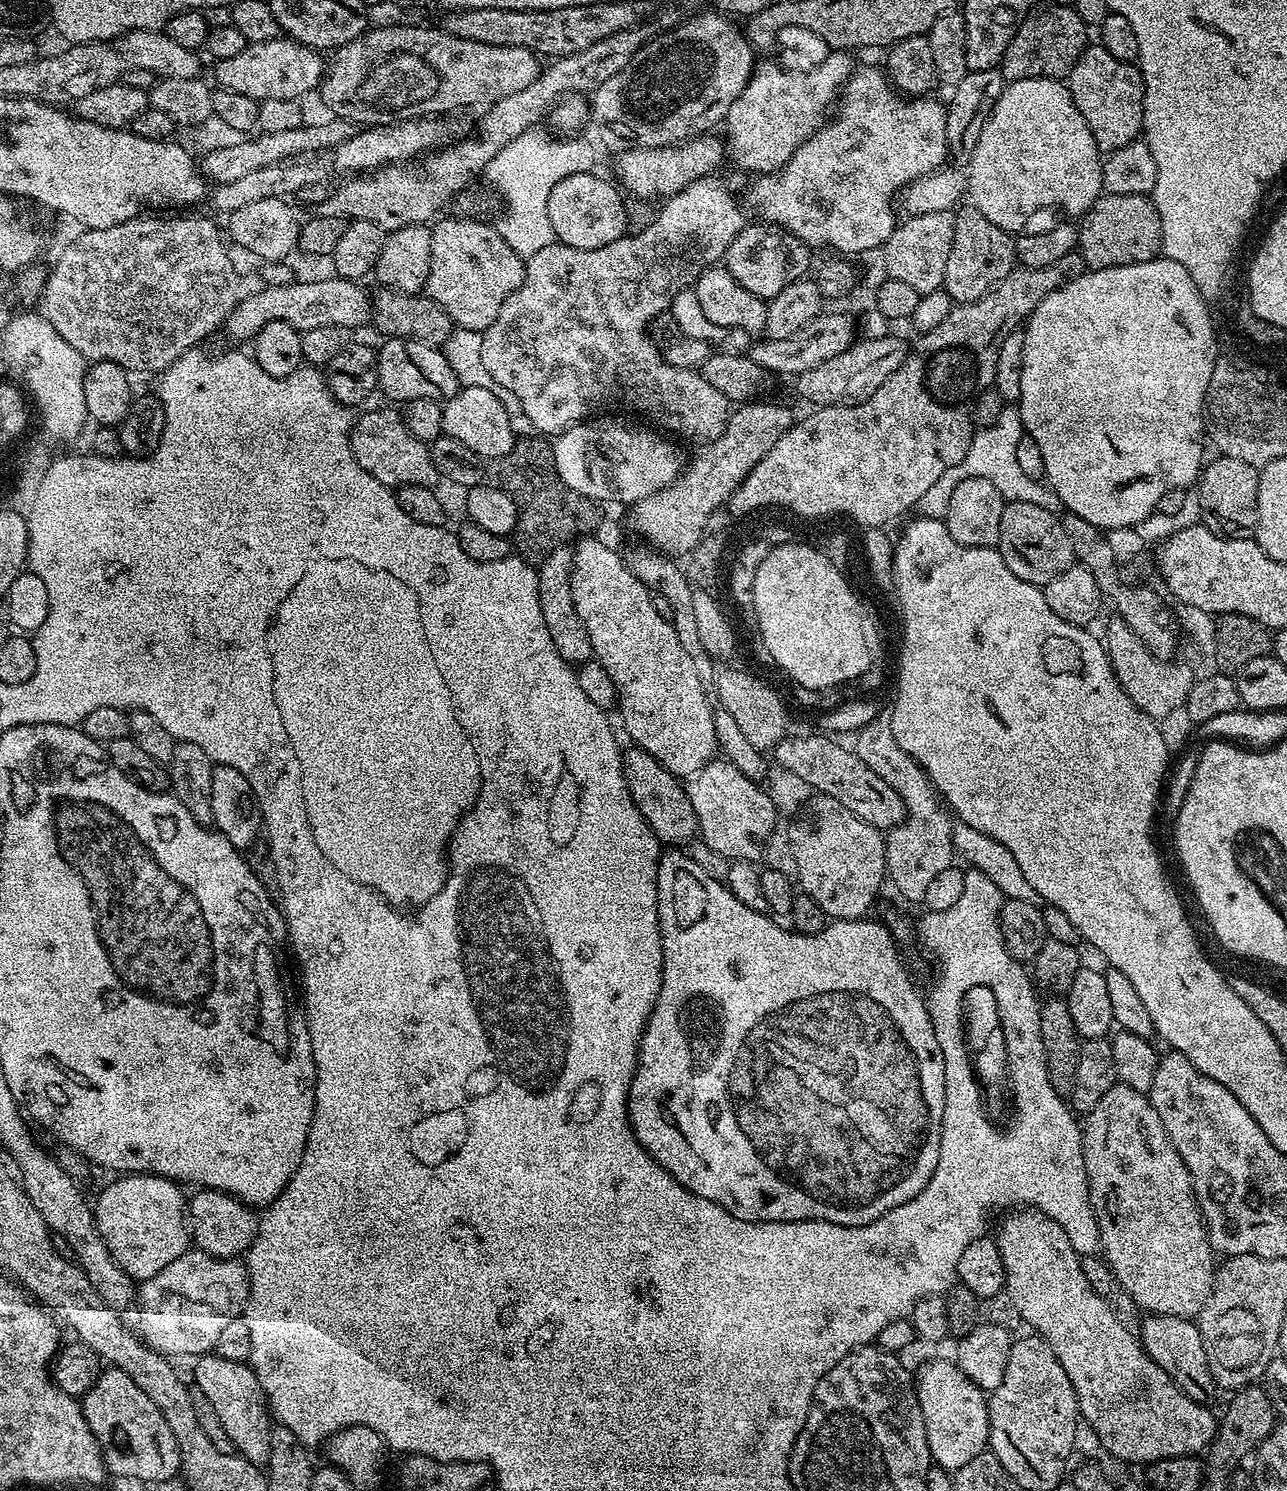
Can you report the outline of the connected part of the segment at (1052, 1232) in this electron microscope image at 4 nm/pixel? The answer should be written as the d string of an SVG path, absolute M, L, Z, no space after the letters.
M1024 1208L1023 1210L1012 1210L1007 1213L1008 1216L1000 1224L1000 1229L994 1232L994 1239L998 1250L1002 1254L1002 1266L1004 1267L1004 1287L1006 1289L1006 1297L1010 1303L1016 1307L1016 1312L1029 1324L1031 1331L1044 1340L1050 1350L1054 1350L1054 1354L1058 1358L1058 1362L1062 1362L1062 1370L1066 1370L1066 1374L1070 1378L1070 1382L1074 1386L1074 1394L1076 1395L1076 1407L1079 1415L1086 1423L1092 1427L1094 1435L1100 1439L1100 1444L1113 1456L1116 1460L1125 1460L1128 1464L1144 1464L1143 1466L1151 1466L1158 1460L1166 1458L1178 1458L1179 1456L1195 1457L1195 1452L1203 1453L1205 1449L1211 1445L1216 1439L1216 1430L1218 1427L1217 1417L1212 1417L1211 1407L1208 1404L1199 1404L1194 1402L1187 1396L1179 1386L1168 1377L1158 1365L1145 1354L1144 1348L1140 1345L1139 1339L1116 1317L1117 1309L1111 1308L1109 1301L1100 1297L1090 1288L1089 1282L1080 1269L1081 1256L1076 1253L1074 1246L1070 1246L1070 1242L1066 1238L1066 1230L1062 1230L1062 1226L1058 1226L1058 1222L1054 1222L1054 1218L1050 1218L1045 1212L1037 1212L1034 1208Z

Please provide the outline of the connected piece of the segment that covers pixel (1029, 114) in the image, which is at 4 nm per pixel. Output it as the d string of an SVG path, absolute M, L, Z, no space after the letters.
M1014 80L1005 87L986 126L982 126L982 138L978 138L978 146L974 146L974 154L966 165L966 192L972 195L969 196L971 203L982 210L982 214L986 214L994 226L1016 234L1035 212L1052 208L1055 204L1062 211L1069 212L1072 218L1083 216L1104 192L1103 165L1102 153L1094 142L1094 134L1090 134L1090 126L1086 126L1086 118L1078 114L1078 106L1074 106L1074 98L1064 80Z

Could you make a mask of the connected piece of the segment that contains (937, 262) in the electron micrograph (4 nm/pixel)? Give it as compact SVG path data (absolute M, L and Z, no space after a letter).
M949 210L901 219L882 249L887 279L907 282L921 297L943 288L946 258L954 242L955 217L955 211Z

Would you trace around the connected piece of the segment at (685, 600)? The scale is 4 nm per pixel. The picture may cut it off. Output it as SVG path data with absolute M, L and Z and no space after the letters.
M636 542L633 548L623 549L624 564L638 578L638 582L649 586L658 586L658 593L667 599L668 605L673 610L671 620L674 626L674 634L678 634L678 642L690 654L690 662L694 662L694 670L698 670L698 678L708 682L715 677L718 668L714 663L714 657L702 646L702 638L698 638L698 618L694 614L694 587L688 580L685 569L680 564L676 565L671 555L656 551L655 548L643 543Z

